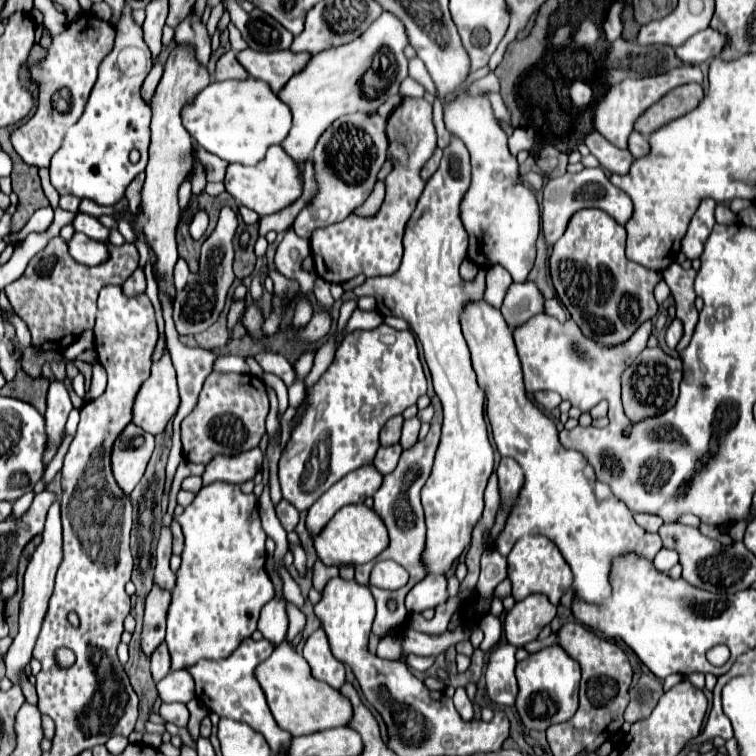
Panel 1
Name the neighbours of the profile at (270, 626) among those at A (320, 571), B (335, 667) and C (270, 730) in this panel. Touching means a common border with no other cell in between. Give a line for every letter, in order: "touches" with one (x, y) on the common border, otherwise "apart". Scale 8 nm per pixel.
A: apart
B: apart
C: touches (270, 641)

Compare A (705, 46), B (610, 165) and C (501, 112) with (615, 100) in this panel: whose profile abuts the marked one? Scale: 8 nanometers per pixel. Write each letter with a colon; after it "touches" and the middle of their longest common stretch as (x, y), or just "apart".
A: touches (692, 63)
B: touches (608, 140)
C: apart

